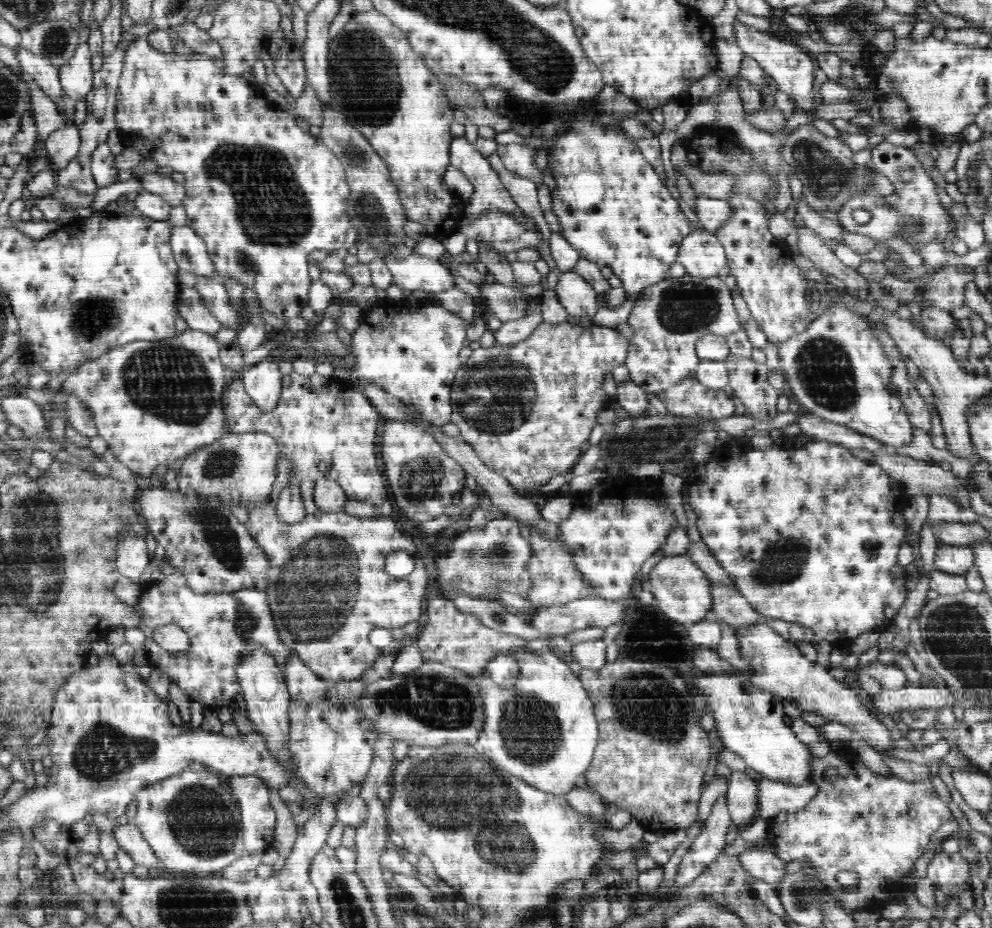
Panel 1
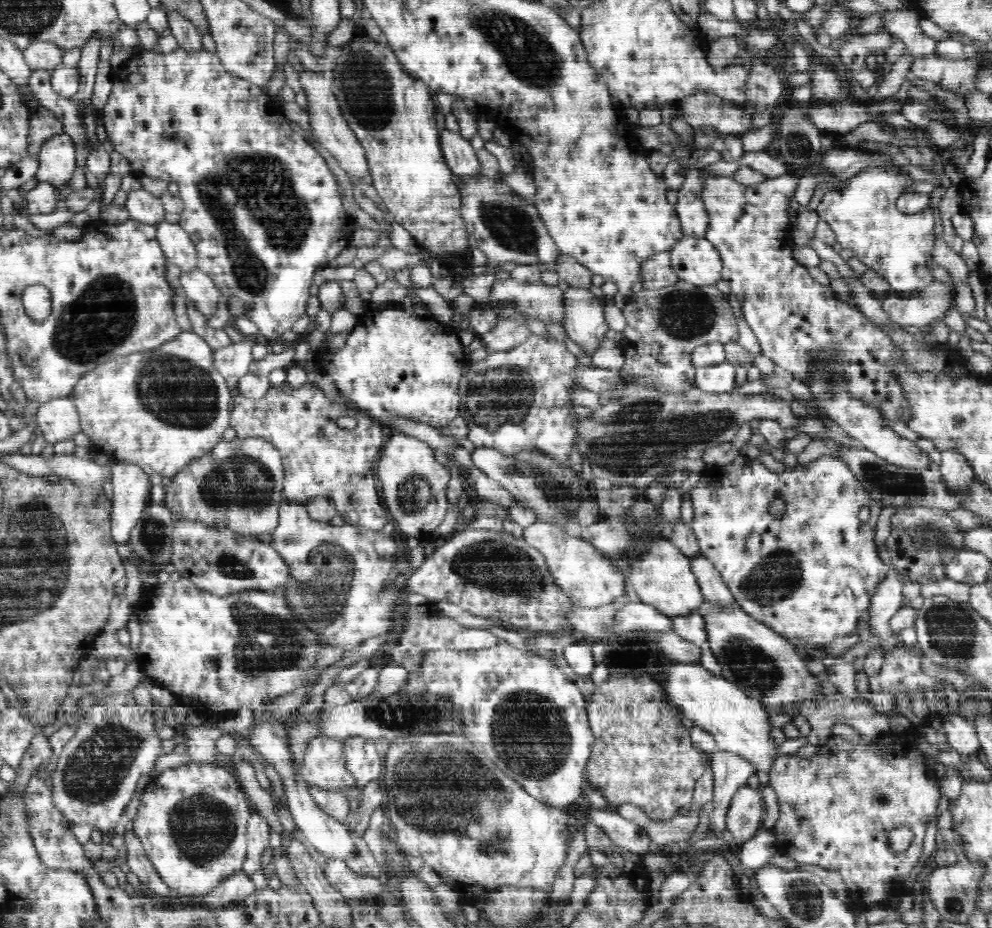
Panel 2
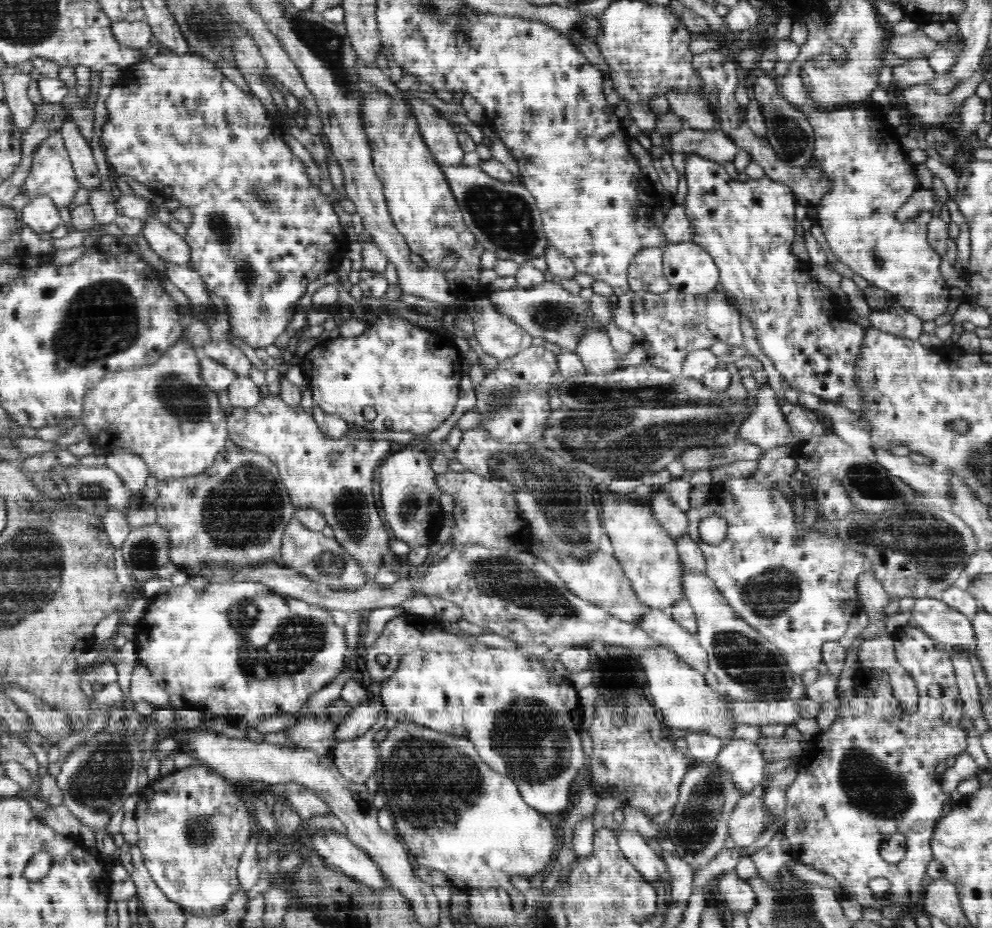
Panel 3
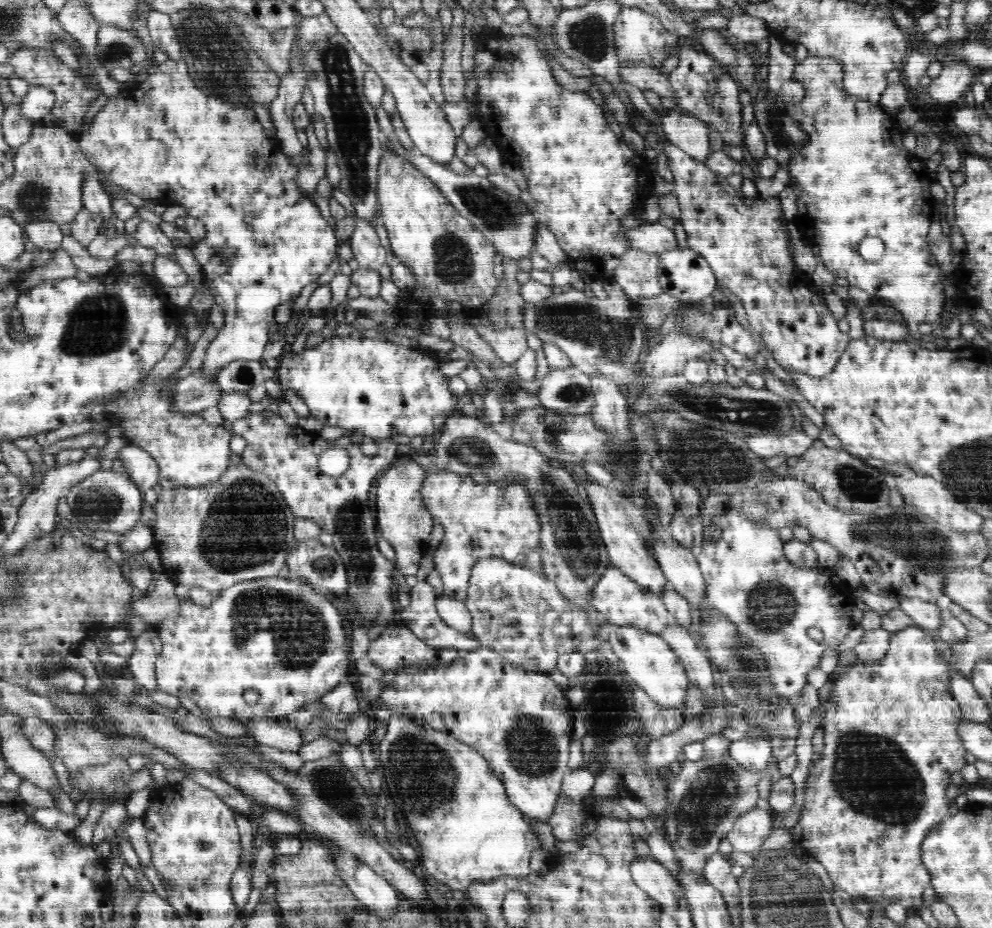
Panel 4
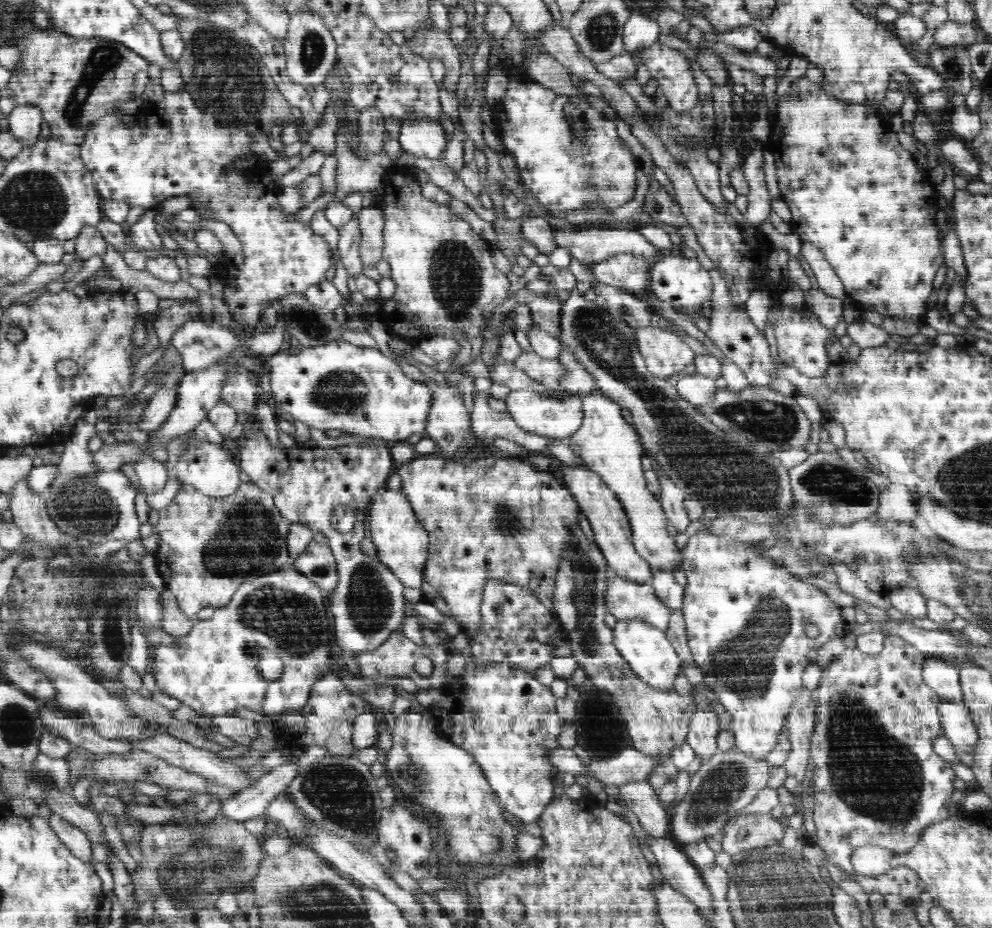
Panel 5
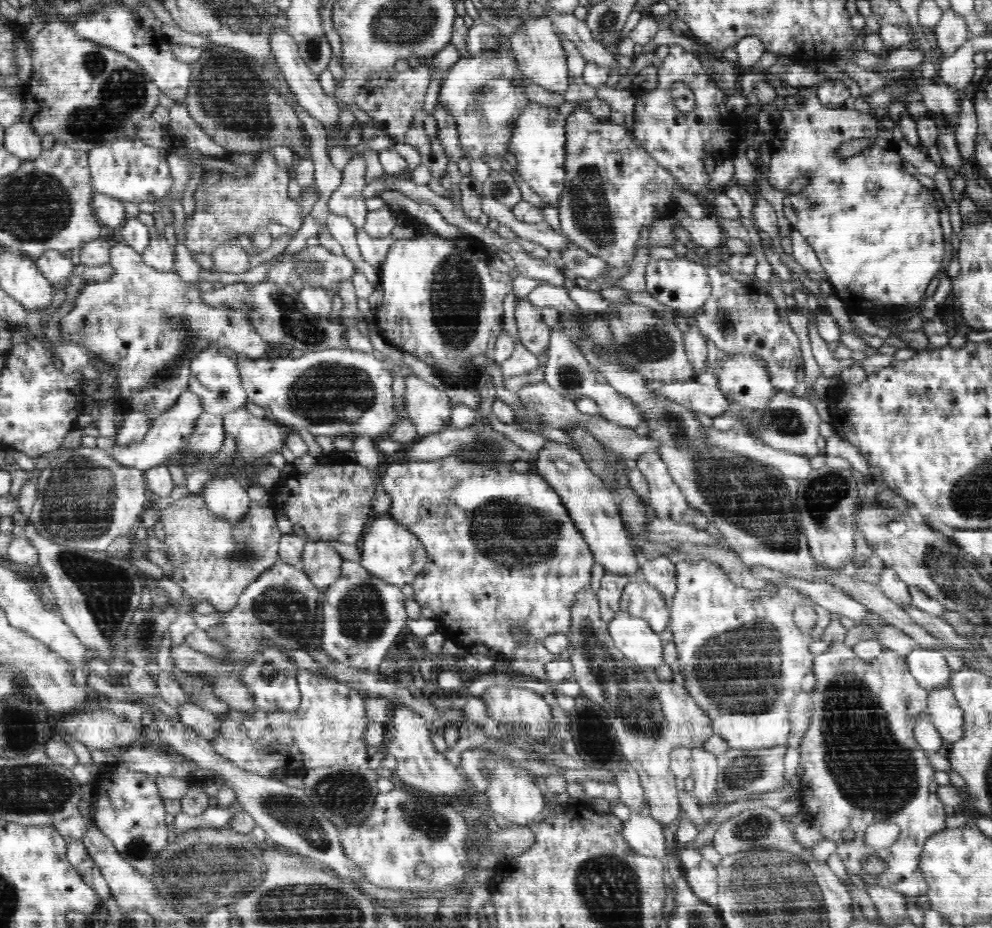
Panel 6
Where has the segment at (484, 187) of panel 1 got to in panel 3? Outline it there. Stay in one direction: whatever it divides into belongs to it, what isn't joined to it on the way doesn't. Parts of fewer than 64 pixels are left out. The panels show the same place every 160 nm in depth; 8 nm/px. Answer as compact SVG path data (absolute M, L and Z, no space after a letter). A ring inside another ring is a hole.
M408 94L409 107L421 126L426 147L434 154L434 161L442 168L460 166L466 153L460 148L455 125L446 120L434 106L428 105L418 96Z

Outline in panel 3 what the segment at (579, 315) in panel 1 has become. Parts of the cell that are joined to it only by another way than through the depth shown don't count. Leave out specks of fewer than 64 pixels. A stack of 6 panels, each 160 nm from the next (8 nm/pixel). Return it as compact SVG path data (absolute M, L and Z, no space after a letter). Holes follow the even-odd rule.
M588 328L575 345L575 352L588 373L604 376L617 369L617 353L610 343L606 329Z

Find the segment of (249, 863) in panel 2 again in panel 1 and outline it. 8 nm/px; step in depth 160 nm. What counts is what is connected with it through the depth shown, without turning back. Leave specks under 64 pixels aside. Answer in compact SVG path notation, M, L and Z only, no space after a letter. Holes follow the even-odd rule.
M257 775L225 777L240 807L245 852L254 856L272 846L276 817L270 805L269 790Z

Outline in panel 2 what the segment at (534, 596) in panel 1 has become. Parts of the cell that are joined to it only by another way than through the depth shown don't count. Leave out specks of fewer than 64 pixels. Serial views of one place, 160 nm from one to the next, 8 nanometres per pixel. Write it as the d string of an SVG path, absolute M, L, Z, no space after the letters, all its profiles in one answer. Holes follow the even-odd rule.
M537 520L523 528L522 538L544 555L551 578L562 588L574 606L600 608L626 594L626 575L618 571L606 555L580 537L570 535L569 531Z

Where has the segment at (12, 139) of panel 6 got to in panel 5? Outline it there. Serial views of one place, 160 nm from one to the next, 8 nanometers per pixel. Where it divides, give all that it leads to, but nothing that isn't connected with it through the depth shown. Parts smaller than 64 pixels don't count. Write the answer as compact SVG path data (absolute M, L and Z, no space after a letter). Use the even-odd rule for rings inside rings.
M20 104L9 115L8 130L23 148L29 148L39 140L42 123L42 113L38 106Z

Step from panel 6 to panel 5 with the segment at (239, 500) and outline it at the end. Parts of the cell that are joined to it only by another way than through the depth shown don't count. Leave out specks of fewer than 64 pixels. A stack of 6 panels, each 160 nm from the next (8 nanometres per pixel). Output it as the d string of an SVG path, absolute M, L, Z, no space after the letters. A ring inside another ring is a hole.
M176 436L174 440L170 440L168 445L168 464L166 465L166 471L168 471L168 478L176 478L180 480L182 485L190 485L206 496L230 496L231 493L238 490L240 481L240 469L236 466L236 461L228 460L228 454L226 450L220 446L220 443L200 444L200 448L196 450L190 450L186 454L180 454L182 446L186 444L188 438L179 438Z

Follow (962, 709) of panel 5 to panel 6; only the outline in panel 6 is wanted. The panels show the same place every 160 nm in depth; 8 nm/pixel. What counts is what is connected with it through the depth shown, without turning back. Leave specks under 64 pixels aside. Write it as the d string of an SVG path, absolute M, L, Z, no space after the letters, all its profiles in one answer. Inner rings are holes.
M951 686L929 692L927 713L947 746L964 736L963 710Z

